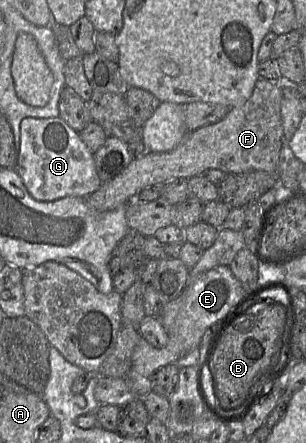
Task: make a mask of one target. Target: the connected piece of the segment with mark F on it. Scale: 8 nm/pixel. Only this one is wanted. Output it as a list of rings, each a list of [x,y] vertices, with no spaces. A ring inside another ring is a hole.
[[[258,77],[250,98],[231,108],[222,120],[189,132],[185,139],[169,152],[147,153],[133,159],[111,181],[102,184],[96,192],[84,198],[85,202],[96,211],[106,212],[128,204],[148,186],[164,185],[178,178],[189,179],[204,175],[210,169],[218,169],[226,174],[256,170],[275,172],[283,147],[281,100],[281,77],[277,80]]]

